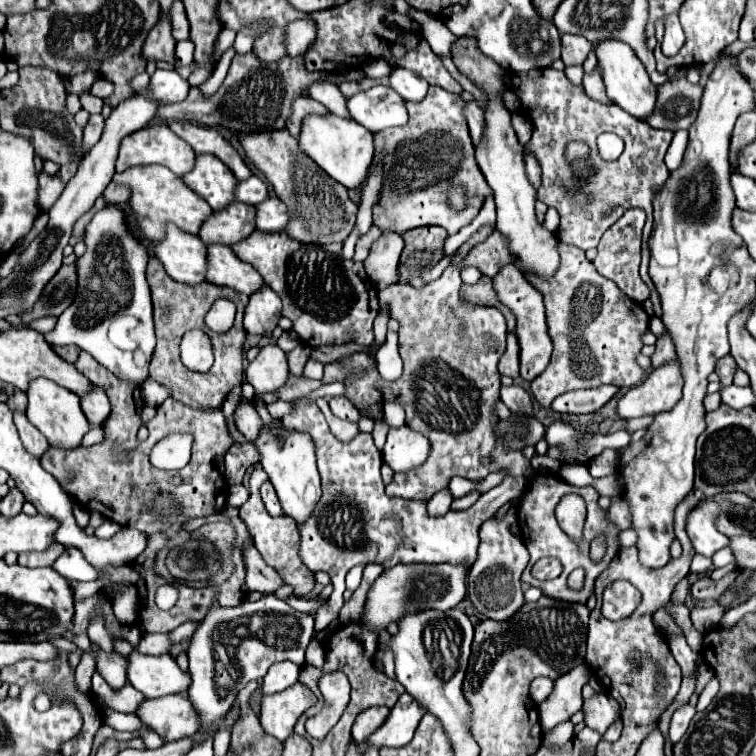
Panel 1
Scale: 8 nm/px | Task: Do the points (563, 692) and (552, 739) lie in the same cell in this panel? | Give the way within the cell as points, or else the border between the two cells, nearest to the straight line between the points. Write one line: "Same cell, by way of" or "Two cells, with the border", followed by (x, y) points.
Two cells, with the border (543, 733), (551, 732), (555, 727), (558, 727), (561, 723), (570, 721)

